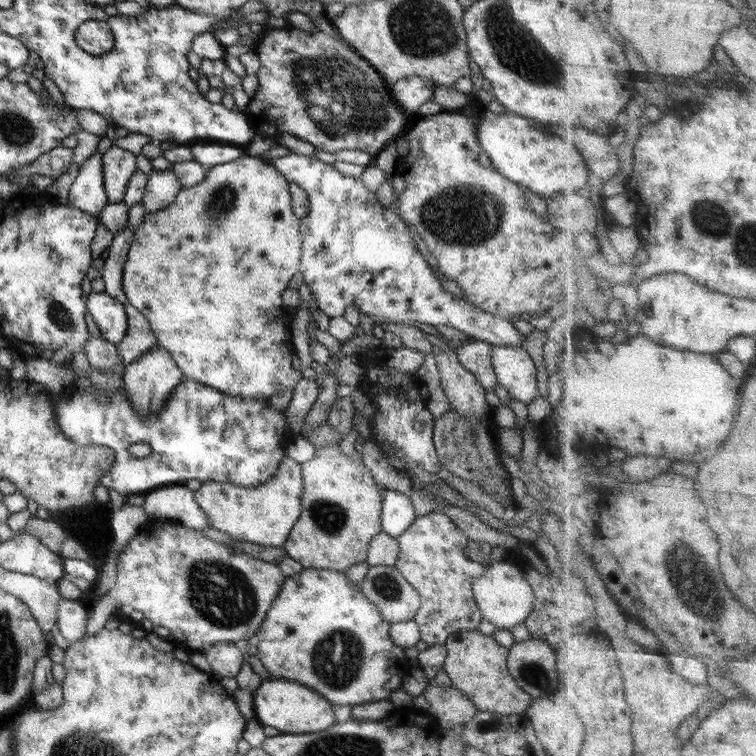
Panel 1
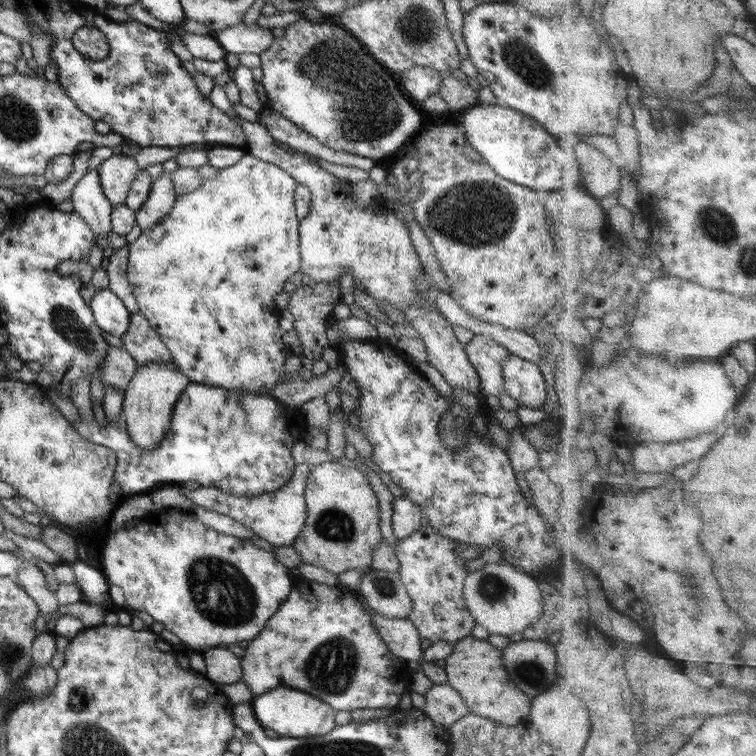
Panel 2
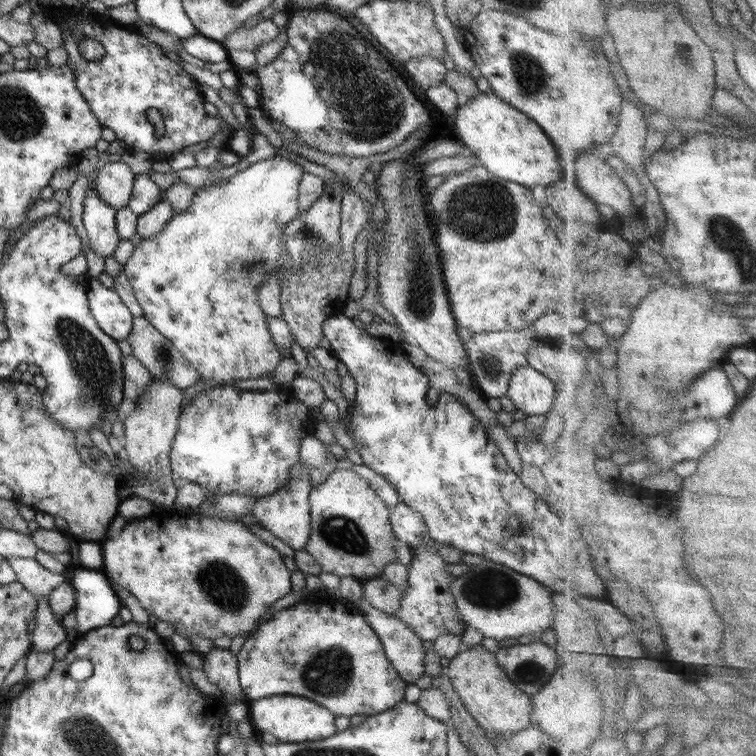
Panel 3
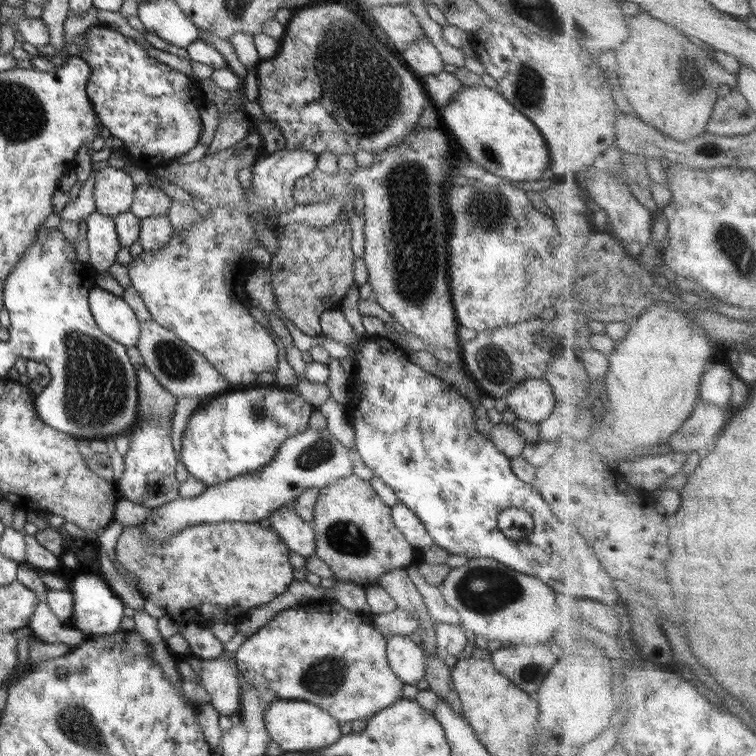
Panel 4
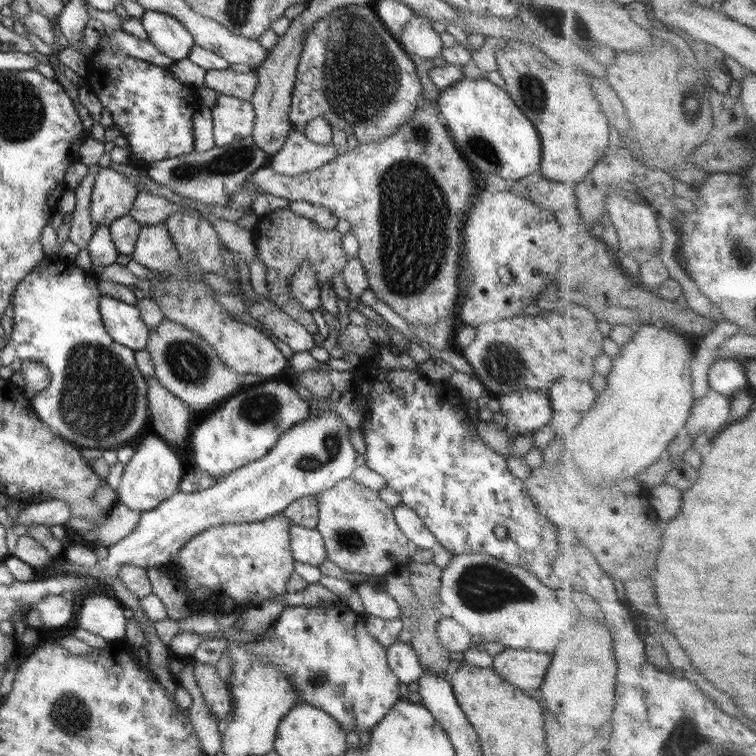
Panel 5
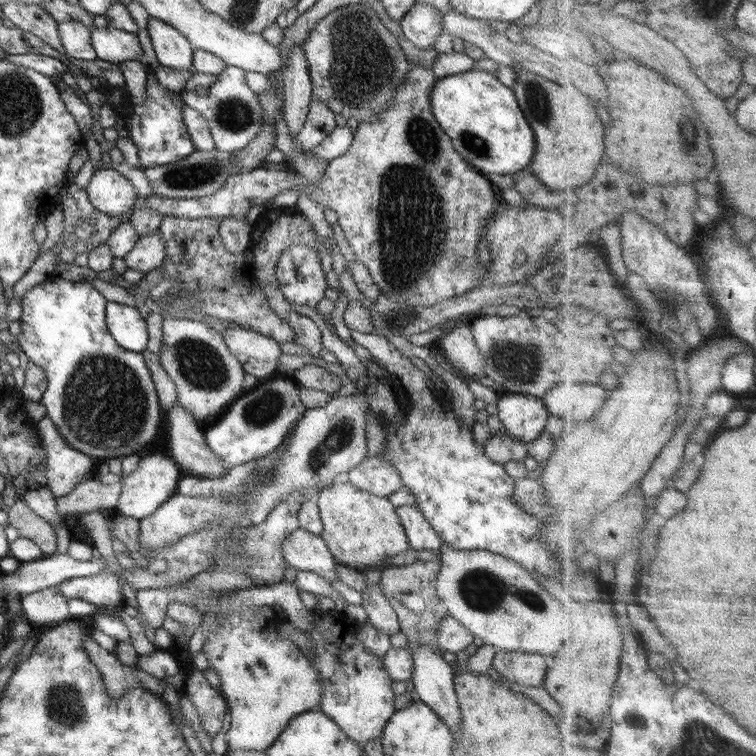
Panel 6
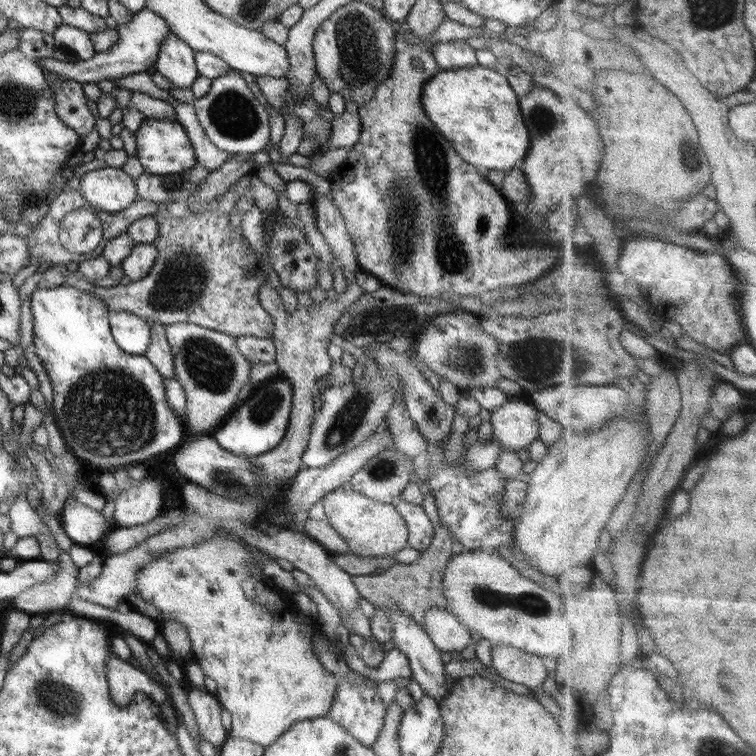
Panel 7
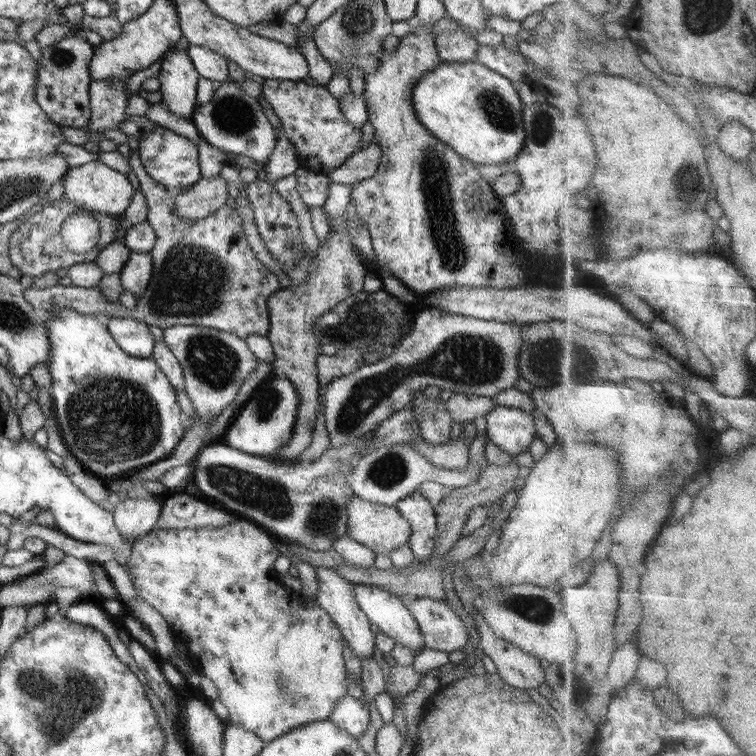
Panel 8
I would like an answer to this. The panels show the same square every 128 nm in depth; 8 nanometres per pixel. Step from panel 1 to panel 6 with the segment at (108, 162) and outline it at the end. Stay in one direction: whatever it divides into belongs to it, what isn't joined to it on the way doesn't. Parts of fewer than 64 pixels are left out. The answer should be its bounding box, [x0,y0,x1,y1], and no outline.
[84,169,139,216]

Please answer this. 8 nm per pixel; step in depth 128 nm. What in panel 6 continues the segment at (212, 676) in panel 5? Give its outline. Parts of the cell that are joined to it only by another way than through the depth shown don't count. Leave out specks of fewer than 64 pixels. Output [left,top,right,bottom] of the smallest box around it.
[182,672,228,738]

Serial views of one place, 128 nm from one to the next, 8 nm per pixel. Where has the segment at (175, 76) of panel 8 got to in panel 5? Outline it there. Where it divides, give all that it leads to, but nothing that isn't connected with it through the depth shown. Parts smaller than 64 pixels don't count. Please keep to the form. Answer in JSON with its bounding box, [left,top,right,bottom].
[139,10,195,61]

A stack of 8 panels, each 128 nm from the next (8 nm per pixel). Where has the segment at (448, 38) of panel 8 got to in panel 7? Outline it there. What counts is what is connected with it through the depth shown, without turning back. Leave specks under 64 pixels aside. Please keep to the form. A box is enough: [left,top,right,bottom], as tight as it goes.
[431,40,478,71]

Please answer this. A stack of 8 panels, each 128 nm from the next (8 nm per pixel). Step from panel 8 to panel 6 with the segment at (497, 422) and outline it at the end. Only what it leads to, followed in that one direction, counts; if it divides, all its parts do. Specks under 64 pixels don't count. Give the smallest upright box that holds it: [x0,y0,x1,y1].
[496,393,550,444]

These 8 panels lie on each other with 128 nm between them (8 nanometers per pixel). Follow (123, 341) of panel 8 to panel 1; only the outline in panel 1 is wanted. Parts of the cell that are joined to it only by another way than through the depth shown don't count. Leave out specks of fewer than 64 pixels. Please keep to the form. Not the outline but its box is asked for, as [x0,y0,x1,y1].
[86,291,127,345]

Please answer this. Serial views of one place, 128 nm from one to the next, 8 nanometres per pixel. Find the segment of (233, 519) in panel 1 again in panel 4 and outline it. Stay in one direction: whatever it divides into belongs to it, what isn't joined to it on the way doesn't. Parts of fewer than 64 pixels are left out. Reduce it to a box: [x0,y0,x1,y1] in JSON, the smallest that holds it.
[268,502,316,556]

